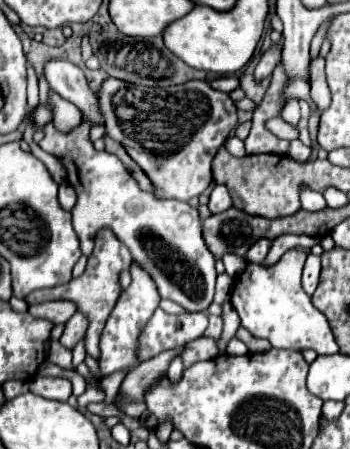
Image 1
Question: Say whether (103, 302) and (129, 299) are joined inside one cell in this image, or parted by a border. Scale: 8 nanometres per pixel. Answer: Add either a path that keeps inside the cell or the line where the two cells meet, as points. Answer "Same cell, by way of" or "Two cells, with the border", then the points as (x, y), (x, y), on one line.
Two cells, with the border (98, 362), (101, 353), (99, 346), (101, 334), (107, 320), (110, 318), (111, 312), (116, 306), (120, 293), (123, 291)

